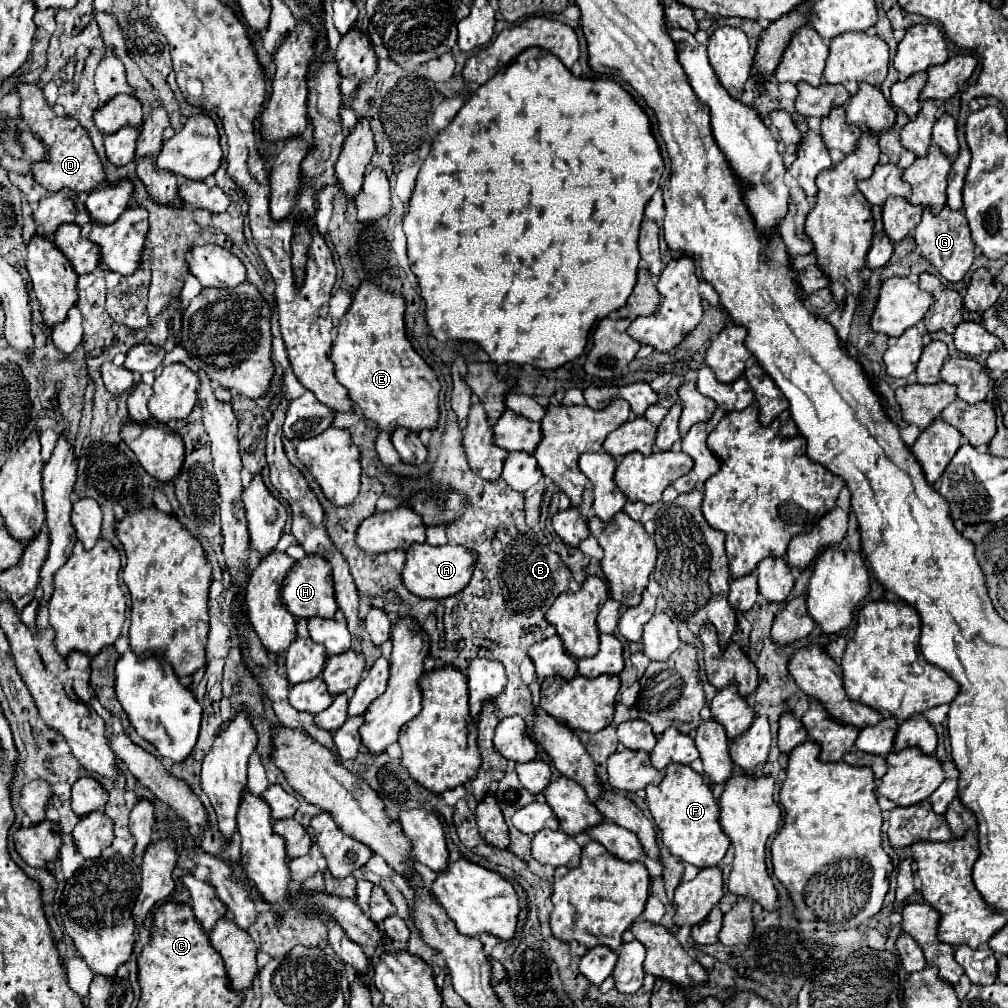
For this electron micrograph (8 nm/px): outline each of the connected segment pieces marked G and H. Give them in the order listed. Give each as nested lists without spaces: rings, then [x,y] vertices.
[[[943,207],[937,215],[933,215],[929,209],[923,211],[923,219],[921,223],[915,227],[913,231],[917,249],[921,251],[921,255],[951,283],[957,283],[965,277],[965,273],[969,271],[971,263],[973,263],[973,249],[975,243],[971,241],[971,233],[969,233],[969,225],[965,219],[963,209],[961,211],[953,211],[951,207]]]
[[[307,555],[305,559],[293,565],[293,571],[287,573],[283,583],[283,603],[297,619],[311,619],[311,617],[335,617],[337,601],[333,599],[333,579],[331,567],[319,555]]]

